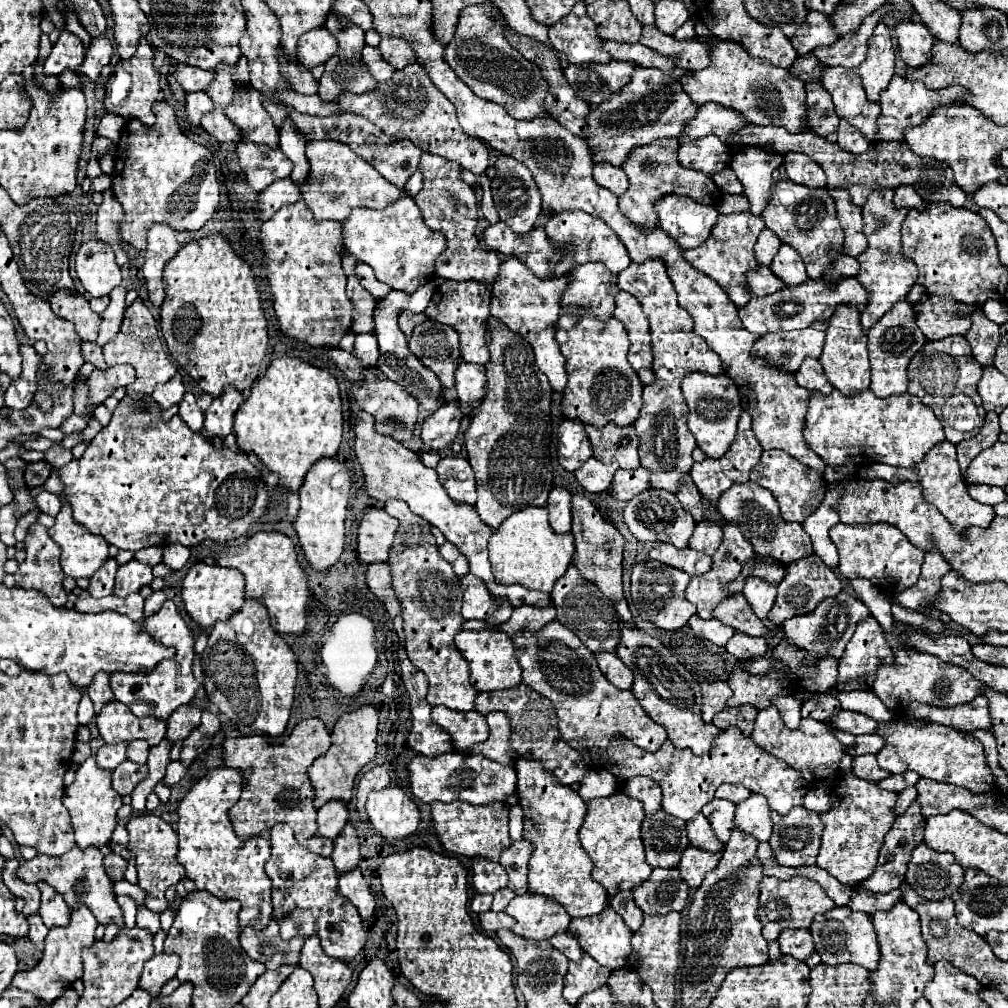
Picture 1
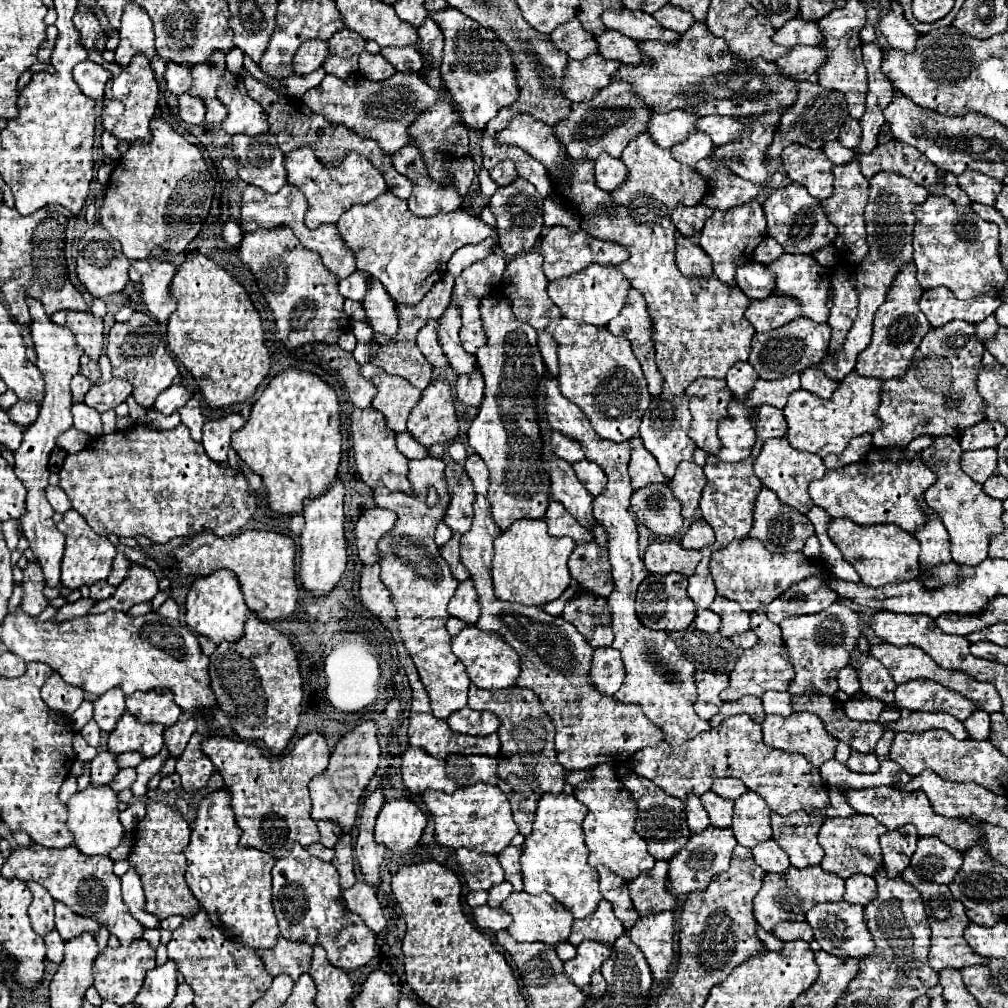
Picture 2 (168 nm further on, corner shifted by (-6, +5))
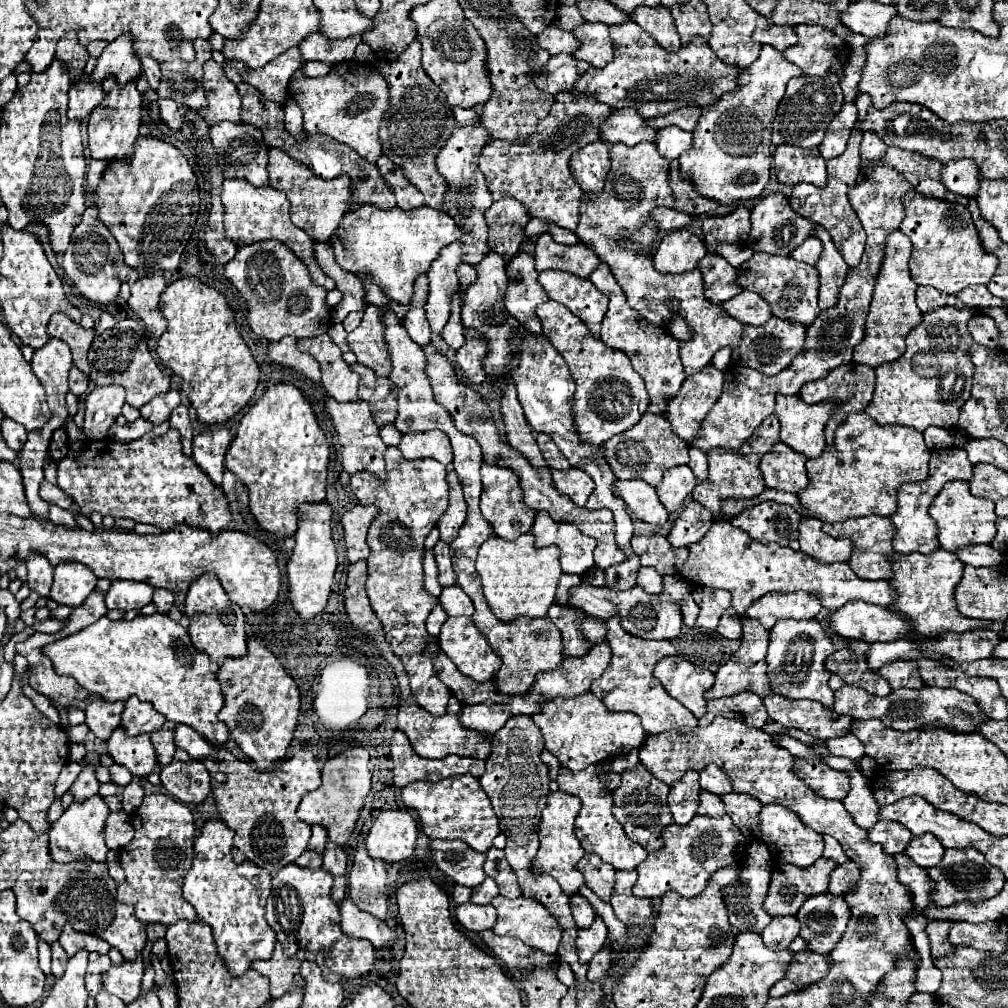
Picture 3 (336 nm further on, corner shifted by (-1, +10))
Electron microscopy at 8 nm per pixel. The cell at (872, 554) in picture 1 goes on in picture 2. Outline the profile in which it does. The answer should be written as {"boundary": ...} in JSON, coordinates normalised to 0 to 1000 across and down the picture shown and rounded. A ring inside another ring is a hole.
{"boundary":[[[827,514],[821,522],[821,530],[827,540],[833,544],[837,554],[849,563],[853,575],[861,581],[877,581],[889,577],[901,577],[911,573],[913,569],[913,538],[891,522],[885,520],[869,520],[869,522],[853,522],[845,516]]]}

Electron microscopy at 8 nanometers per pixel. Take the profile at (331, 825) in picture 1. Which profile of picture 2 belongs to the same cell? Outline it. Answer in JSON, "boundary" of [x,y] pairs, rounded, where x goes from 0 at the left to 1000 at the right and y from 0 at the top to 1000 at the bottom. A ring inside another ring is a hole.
{"boundary":[[[315,813],[315,823],[317,823],[317,835],[325,841],[331,841],[331,837],[335,835],[335,829],[339,827],[337,819],[333,819],[333,815],[325,815],[325,813]]]}

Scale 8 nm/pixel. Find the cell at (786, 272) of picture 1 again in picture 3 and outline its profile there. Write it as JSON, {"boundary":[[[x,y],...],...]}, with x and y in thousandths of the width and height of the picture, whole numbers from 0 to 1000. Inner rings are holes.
{"boundary":[[[749,251],[743,259],[739,259],[735,265],[731,265],[731,277],[737,287],[747,289],[755,293],[763,303],[767,314],[805,322],[805,318],[813,313],[811,305],[811,287],[813,287],[813,271],[807,263],[789,259],[787,255],[773,255],[773,253],[761,253],[761,251]]]}

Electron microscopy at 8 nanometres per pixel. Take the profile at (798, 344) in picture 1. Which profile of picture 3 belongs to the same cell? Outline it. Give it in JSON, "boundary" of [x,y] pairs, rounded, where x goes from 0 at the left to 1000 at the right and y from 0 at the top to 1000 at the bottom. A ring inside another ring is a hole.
{"boundary":[[[765,314],[755,324],[749,324],[749,322],[737,324],[737,334],[735,334],[735,340],[727,346],[727,356],[731,362],[745,364],[759,372],[771,372],[785,360],[785,356],[789,352],[793,352],[797,340],[799,340],[799,324],[797,322],[781,320],[781,318]]]}

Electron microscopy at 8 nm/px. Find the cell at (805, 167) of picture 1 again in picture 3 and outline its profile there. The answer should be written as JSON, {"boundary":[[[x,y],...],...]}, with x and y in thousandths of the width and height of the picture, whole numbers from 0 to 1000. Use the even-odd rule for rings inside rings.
{"boundary":[[[773,144],[767,154],[767,168],[773,182],[791,184],[805,182],[811,186],[820,184],[818,158],[813,148],[797,148],[789,144]]]}

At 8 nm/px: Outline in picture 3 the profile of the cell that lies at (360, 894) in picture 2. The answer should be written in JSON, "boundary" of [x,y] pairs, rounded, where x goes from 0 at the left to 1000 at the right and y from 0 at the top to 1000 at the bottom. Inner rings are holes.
{"boundary":[[[338,894],[338,922],[346,930],[362,932],[372,941],[382,941],[392,936],[394,928],[378,912],[358,904],[350,894]]]}

